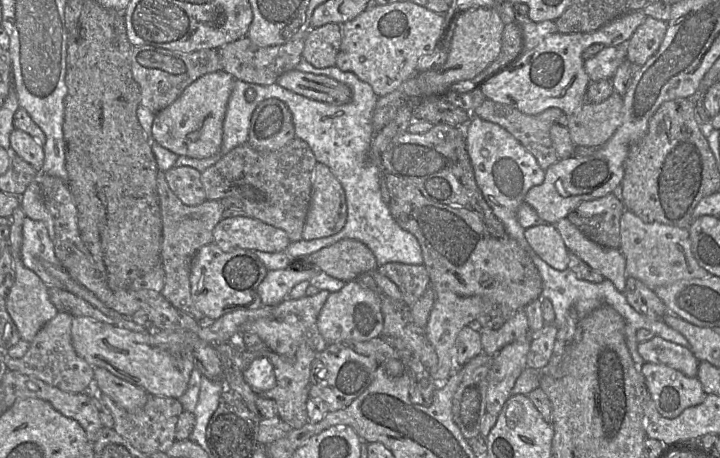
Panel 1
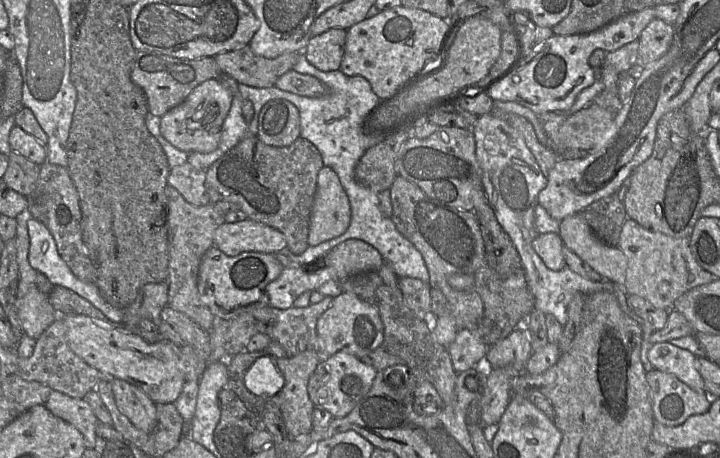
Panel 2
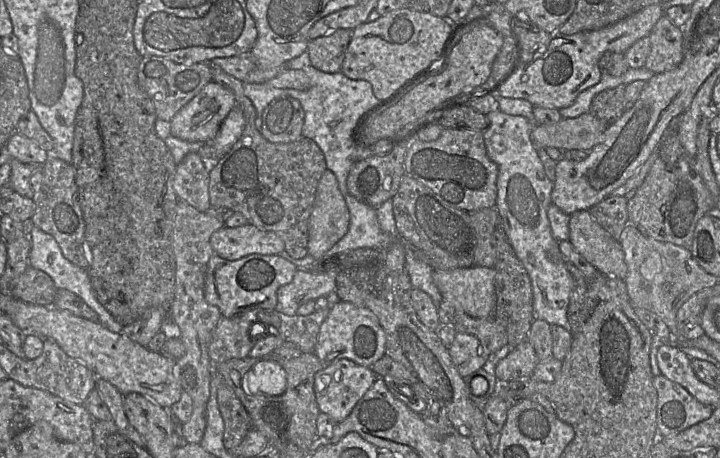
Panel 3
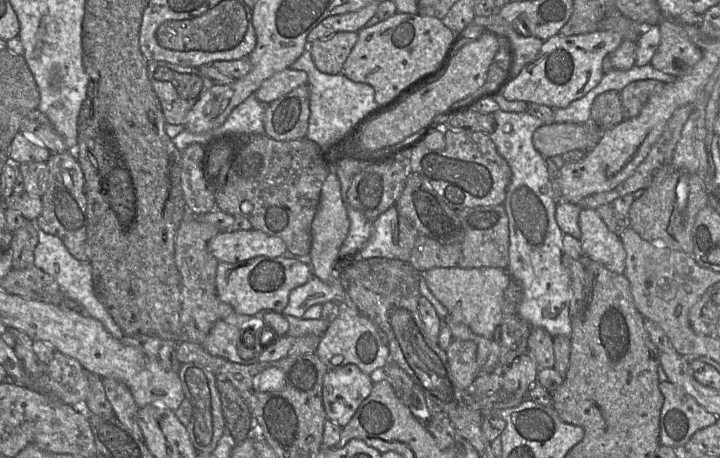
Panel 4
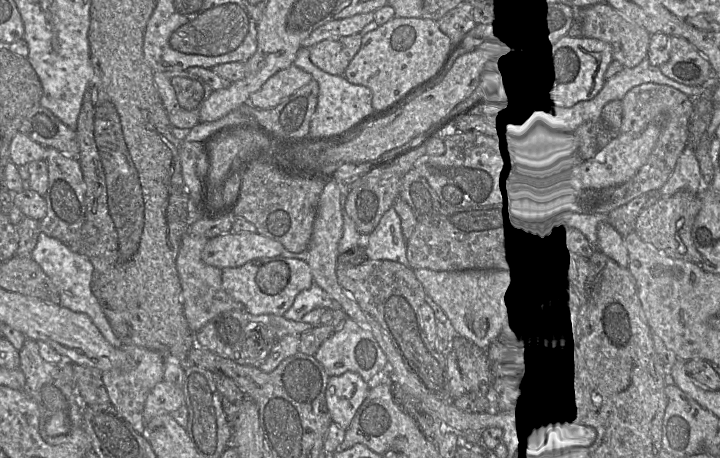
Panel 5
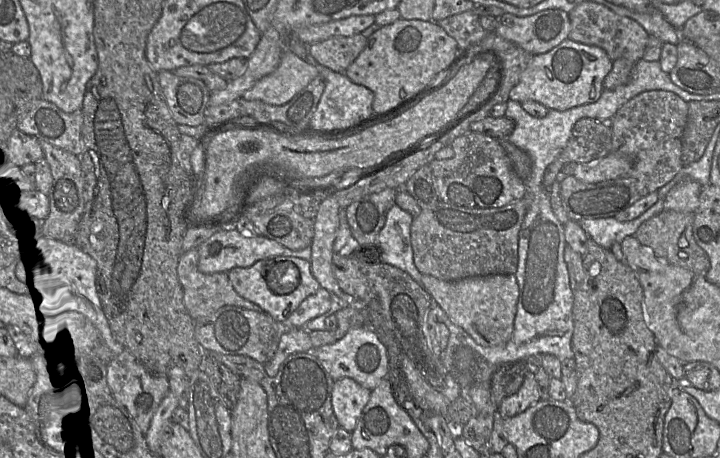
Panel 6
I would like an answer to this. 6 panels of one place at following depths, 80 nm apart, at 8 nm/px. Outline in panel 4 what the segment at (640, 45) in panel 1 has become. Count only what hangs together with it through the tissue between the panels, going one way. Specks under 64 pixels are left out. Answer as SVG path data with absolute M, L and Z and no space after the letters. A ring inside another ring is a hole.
M664 17L658 27L660 43L650 65L676 78L687 74L701 59L702 51L679 32L676 20Z

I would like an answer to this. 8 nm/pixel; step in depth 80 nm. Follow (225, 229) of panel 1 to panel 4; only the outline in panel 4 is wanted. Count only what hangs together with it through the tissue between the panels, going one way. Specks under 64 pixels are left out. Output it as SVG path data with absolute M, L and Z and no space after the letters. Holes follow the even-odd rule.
M259 230L220 231L207 244L218 262L237 263L257 256L282 256L285 243Z

